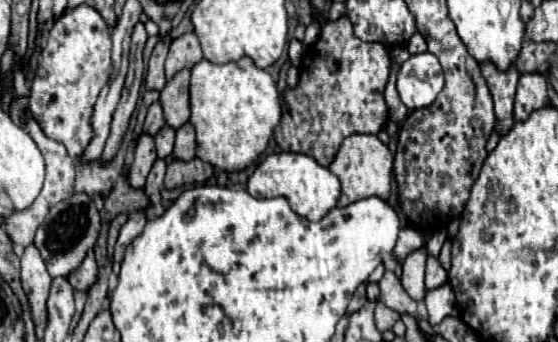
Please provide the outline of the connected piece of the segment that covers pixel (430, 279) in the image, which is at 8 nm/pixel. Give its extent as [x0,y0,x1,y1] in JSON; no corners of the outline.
[425,256,447,290]

